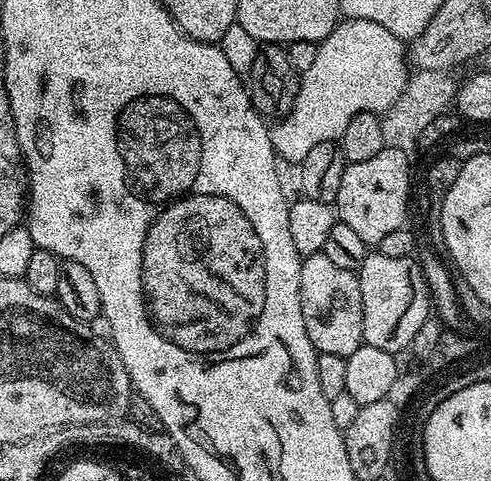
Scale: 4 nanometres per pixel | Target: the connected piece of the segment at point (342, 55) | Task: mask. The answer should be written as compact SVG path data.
M345 19L338 22L337 28L329 36L317 44L315 65L300 76L295 105L291 113L284 119L272 124L269 136L278 160L285 159L293 165L299 165L315 149L315 145L323 145L340 140L343 129L351 122L351 117L370 111L372 115L388 113L399 101L411 76L411 67L406 59L407 47L402 39L395 37L391 29L383 29L383 25L375 25L375 21L362 19Z

